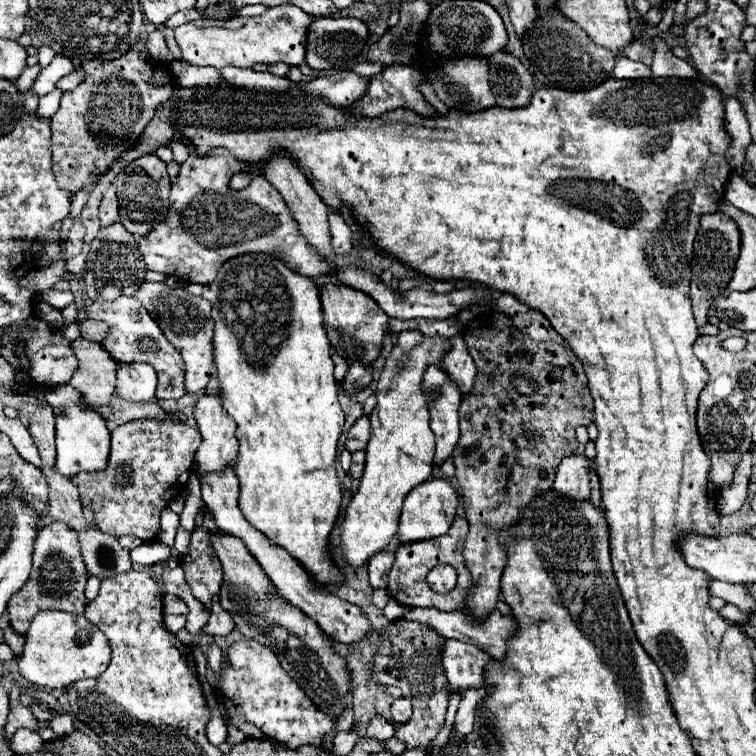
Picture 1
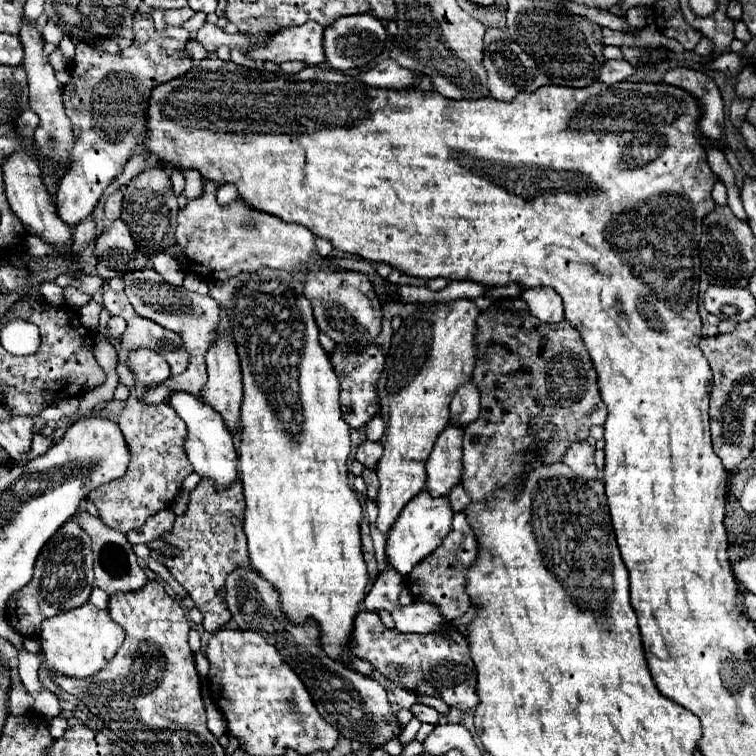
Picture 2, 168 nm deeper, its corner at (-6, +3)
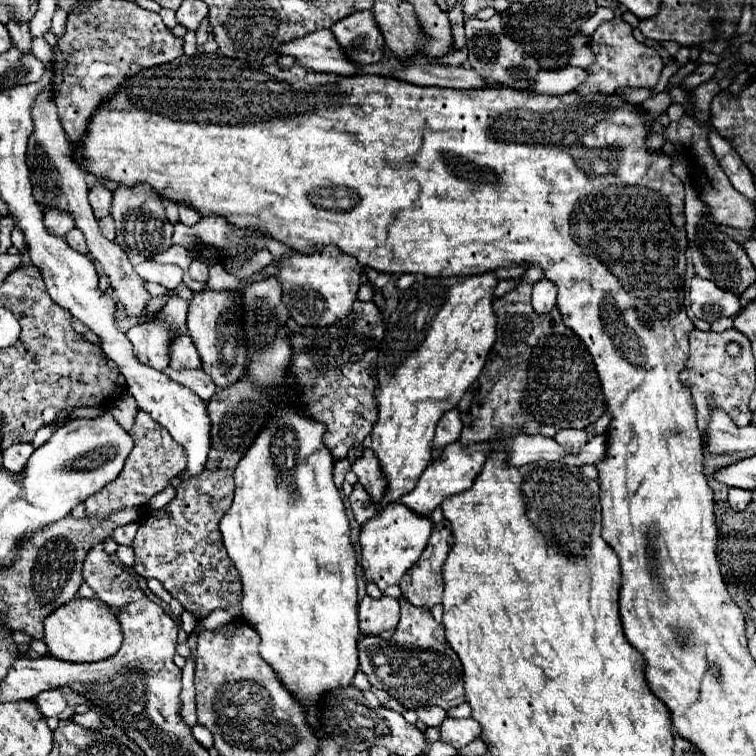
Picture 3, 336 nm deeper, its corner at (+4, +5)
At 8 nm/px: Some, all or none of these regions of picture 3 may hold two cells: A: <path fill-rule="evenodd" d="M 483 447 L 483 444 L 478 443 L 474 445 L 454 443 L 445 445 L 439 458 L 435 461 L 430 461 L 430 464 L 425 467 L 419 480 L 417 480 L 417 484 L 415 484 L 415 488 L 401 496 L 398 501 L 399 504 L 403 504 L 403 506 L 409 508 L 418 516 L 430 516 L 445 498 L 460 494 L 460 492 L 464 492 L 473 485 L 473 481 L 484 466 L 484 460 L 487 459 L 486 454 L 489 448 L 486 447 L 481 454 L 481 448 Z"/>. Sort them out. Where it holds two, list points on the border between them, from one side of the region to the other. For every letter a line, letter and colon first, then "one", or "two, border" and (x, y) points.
A: one

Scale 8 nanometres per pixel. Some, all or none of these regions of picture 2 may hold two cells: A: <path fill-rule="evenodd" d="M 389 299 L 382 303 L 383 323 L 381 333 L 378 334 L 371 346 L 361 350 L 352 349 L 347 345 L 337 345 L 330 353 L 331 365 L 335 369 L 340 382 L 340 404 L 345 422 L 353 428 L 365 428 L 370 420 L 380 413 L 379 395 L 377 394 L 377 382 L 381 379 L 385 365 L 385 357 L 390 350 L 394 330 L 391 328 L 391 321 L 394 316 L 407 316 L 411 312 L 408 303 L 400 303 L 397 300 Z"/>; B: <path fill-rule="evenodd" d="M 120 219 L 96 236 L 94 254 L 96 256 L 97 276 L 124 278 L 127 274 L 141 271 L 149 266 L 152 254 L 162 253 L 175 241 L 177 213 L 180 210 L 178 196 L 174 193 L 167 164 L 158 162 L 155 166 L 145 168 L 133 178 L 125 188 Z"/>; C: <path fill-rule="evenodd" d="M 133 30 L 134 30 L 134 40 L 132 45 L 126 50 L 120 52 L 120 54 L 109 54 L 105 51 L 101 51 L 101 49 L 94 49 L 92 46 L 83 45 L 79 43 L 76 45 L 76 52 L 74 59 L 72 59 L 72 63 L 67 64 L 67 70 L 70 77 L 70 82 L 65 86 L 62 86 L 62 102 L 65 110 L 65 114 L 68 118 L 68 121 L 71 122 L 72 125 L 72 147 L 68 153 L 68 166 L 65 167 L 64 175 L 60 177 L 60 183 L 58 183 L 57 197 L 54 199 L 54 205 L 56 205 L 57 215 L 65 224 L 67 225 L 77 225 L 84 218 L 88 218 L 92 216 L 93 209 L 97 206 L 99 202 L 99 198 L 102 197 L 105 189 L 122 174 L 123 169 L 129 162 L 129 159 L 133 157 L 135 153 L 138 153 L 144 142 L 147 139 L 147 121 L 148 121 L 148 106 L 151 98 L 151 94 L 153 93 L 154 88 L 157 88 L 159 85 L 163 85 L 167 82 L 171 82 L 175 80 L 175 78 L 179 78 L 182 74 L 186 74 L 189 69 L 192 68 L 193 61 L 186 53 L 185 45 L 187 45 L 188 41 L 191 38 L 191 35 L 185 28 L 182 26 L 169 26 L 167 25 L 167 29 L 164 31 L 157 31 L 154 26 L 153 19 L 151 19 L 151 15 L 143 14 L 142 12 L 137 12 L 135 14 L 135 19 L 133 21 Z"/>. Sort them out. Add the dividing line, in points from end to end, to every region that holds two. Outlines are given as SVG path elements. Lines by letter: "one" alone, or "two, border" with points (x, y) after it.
A: one
B: two, border (120, 219), (126, 224), (138, 249), (148, 256)
C: one

